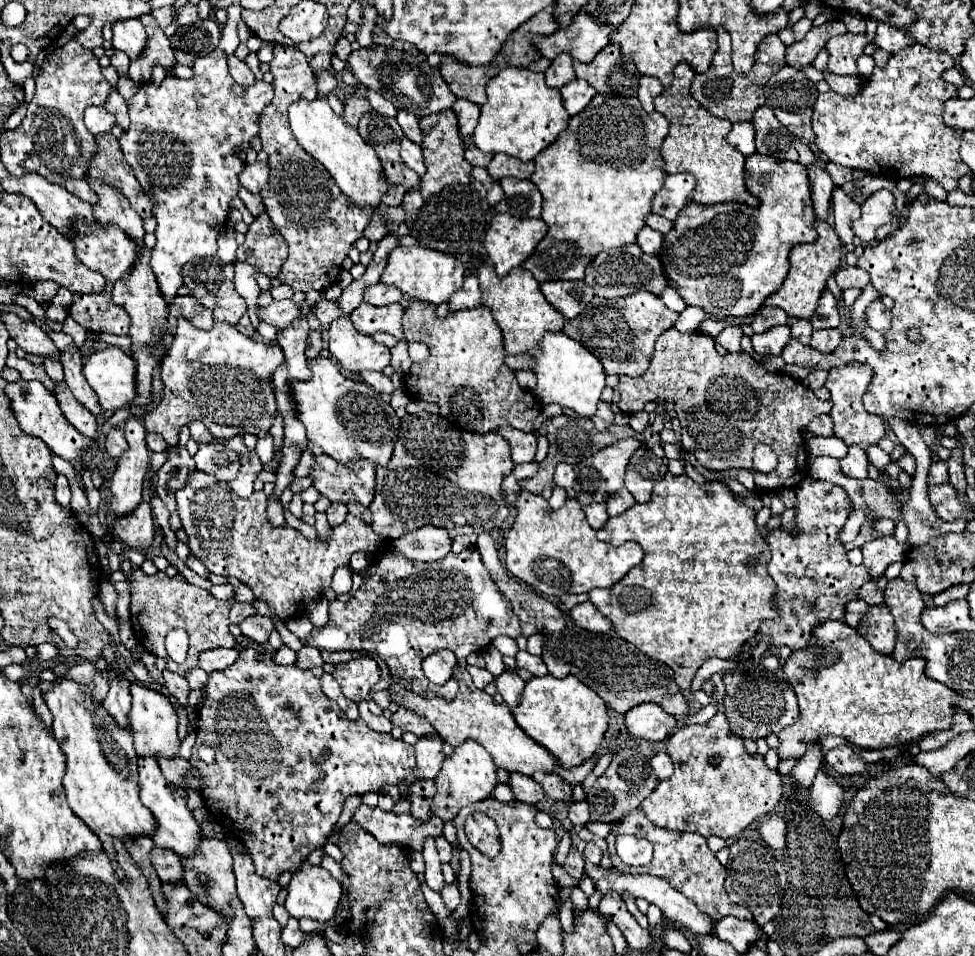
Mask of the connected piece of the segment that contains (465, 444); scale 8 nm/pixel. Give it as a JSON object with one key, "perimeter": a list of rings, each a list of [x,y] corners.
{"perimeter":[[[406,414],[400,420],[400,434],[390,462],[386,466],[376,466],[376,494],[370,504],[372,528],[376,534],[388,540],[428,524],[448,530],[452,538],[458,534],[480,534],[484,532],[484,524],[502,524],[508,518],[508,514],[504,514],[500,486],[504,476],[508,476],[512,470],[514,462],[510,462],[508,442],[504,442],[498,432],[482,436],[454,428],[438,414]]]}

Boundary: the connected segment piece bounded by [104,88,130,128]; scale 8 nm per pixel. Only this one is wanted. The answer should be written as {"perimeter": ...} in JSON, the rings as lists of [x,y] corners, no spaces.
{"perimeter":[[[114,88],[110,94],[108,94],[108,100],[104,102],[104,108],[108,112],[112,112],[112,116],[116,118],[116,122],[122,126],[122,128],[128,128],[128,112],[126,112],[126,100],[118,94],[118,90]]]}

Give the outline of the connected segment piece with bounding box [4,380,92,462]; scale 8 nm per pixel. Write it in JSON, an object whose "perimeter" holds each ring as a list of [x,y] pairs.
{"perimeter":[[[18,380],[18,382],[12,382],[4,388],[8,400],[10,400],[10,406],[12,406],[12,412],[16,416],[16,420],[20,422],[22,430],[26,430],[26,434],[32,434],[32,436],[40,436],[46,446],[60,458],[68,460],[68,462],[76,462],[84,456],[84,452],[90,448],[90,438],[84,438],[66,418],[64,414],[60,414],[60,408],[58,408],[58,402],[54,398],[54,394],[50,390],[46,390],[40,382],[36,380]]]}

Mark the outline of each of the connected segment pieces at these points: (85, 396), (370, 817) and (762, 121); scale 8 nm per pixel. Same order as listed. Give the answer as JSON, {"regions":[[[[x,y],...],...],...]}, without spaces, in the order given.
{"regions":[[[[68,346],[68,348],[60,350],[60,362],[64,368],[64,380],[66,380],[68,388],[72,390],[72,394],[78,402],[82,402],[94,416],[98,416],[100,404],[98,404],[96,394],[92,394],[92,388],[88,386],[88,382],[82,374],[82,360],[84,360],[84,354],[76,346]]],[[[360,804],[352,820],[358,822],[366,832],[376,836],[378,842],[400,842],[406,846],[406,850],[420,852],[424,846],[424,840],[428,836],[440,836],[442,834],[442,820],[432,816],[430,822],[416,822],[412,814],[394,814],[394,812],[384,812],[378,806],[370,808]]],[[[760,106],[754,112],[752,126],[756,130],[756,152],[774,156],[776,160],[798,160],[794,148],[794,136],[776,120],[768,106]]]]}

